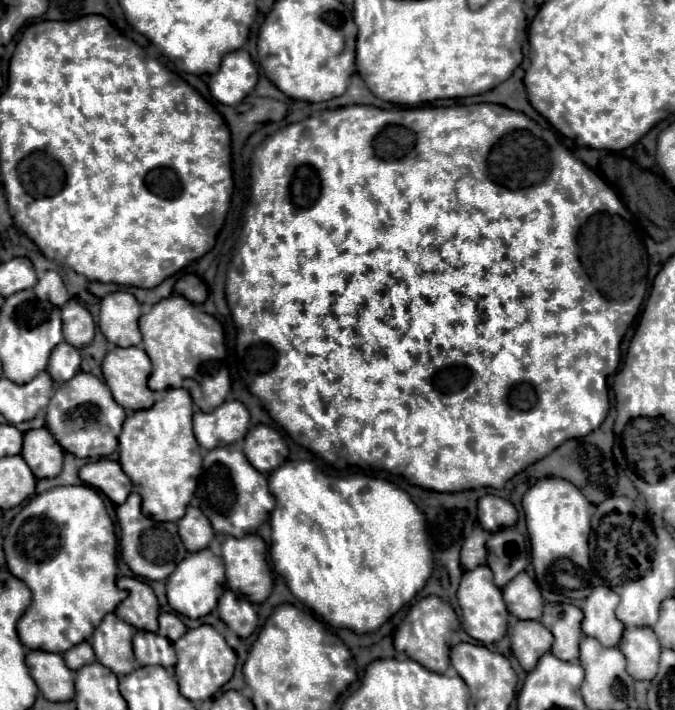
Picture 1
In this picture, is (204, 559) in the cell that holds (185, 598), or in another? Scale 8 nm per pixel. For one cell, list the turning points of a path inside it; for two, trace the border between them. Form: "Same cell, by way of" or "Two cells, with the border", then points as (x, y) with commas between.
Same cell, by way of (192, 579)

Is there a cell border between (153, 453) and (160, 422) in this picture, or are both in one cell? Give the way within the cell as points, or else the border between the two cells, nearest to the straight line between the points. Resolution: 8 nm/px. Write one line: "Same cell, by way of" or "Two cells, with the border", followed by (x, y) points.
Same cell, by way of (155, 451), (156, 432)

